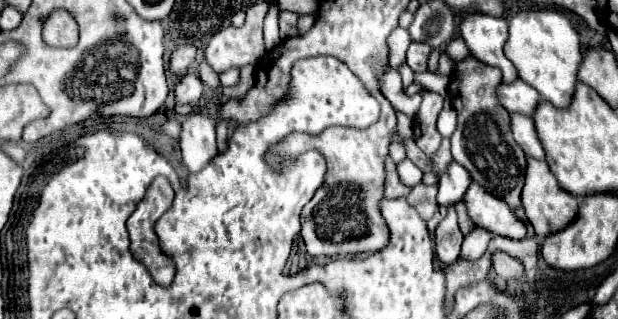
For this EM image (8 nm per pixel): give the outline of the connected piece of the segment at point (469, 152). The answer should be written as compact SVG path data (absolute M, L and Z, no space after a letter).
M476 58L456 62L448 96L458 112L458 128L452 134L452 156L462 164L474 182L484 186L490 194L506 200L514 210L520 206L520 192L526 174L526 154L516 144L510 130L510 114L498 102L496 88L502 84L502 72L494 66L486 66Z

